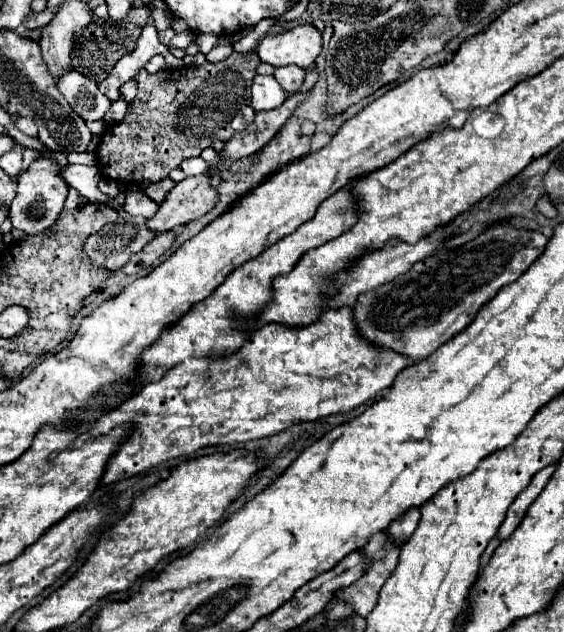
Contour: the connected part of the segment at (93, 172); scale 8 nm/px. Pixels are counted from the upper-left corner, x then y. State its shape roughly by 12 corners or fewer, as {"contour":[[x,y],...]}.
{"contour":[[67,165],[67,185],[91,203],[107,203],[97,189],[99,167]]}

